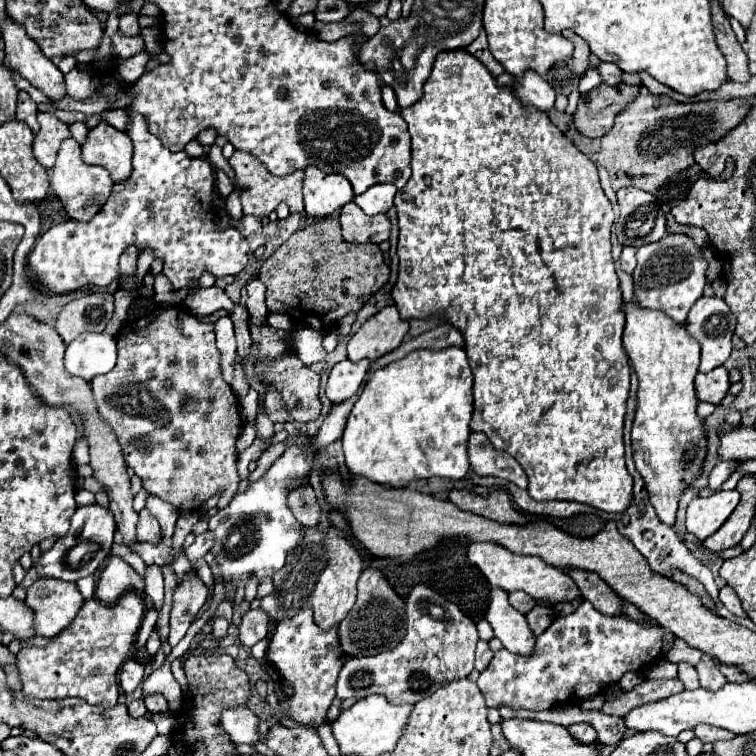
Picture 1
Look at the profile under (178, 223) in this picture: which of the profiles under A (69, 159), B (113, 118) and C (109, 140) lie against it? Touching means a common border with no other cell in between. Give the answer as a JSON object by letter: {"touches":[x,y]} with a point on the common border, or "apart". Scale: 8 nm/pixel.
{"A":{"touches":[97,211]},"B":{"touches":[126,120]},"C":{"touches":[131,157]}}

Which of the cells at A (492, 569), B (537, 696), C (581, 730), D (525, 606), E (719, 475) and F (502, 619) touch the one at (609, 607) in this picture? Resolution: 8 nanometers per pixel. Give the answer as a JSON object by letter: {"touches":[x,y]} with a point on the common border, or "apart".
{"A":{"touches":[576,584]},"B":{"touches":[601,612]},"C":"apart","D":"apart","E":"apart","F":"apart"}

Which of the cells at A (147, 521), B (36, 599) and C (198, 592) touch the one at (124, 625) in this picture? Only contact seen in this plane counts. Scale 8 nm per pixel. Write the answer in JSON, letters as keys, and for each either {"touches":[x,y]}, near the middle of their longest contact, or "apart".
{"A":"apart","B":{"touches":[70,622]},"C":"apart"}

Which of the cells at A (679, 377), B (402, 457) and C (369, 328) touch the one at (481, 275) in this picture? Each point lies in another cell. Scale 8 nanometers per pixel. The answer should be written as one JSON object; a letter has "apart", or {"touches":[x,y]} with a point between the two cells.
{"A":{"touches":[622,333]},"B":{"touches":[472,387]},"C":{"touches":[399,313]}}

